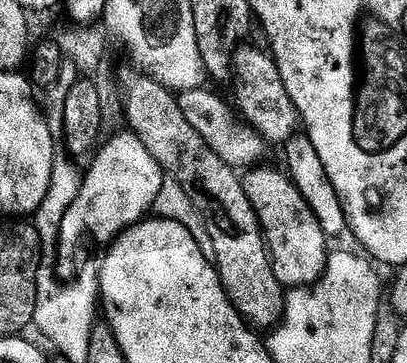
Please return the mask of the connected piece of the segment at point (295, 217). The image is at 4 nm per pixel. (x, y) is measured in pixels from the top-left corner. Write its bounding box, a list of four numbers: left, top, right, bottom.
[249,173,328,288]

